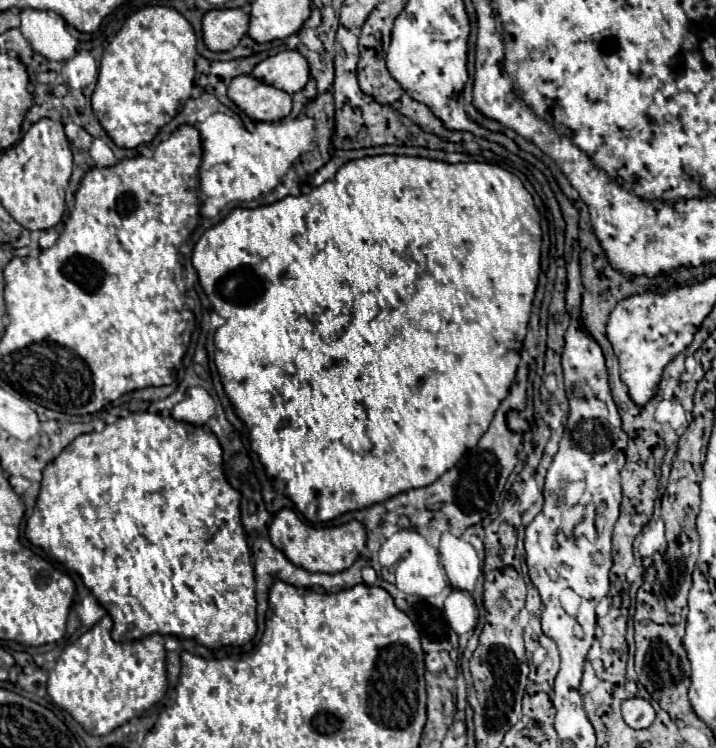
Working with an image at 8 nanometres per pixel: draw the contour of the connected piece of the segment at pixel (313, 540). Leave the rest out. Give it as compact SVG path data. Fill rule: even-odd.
M283 508L273 516L273 522L269 526L269 538L275 548L279 548L295 566L301 566L309 572L325 572L325 574L337 574L347 570L361 554L367 532L359 520L351 520L341 526L311 526L303 522L291 508Z

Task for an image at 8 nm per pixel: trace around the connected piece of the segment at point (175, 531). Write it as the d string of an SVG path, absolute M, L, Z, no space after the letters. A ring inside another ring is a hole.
M141 412L141 414L129 414L127 418L119 418L117 422L105 426L103 432L89 432L77 436L51 464L47 464L47 468L43 470L43 482L41 482L37 506L25 526L25 536L33 546L43 548L51 558L61 562L67 570L77 572L81 576L81 580L91 590L91 594L111 614L115 622L111 630L113 640L119 642L139 640L143 636L157 632L175 638L195 638L199 644L207 648L219 648L231 644L241 646L247 644L257 632L257 622L255 622L257 602L255 602L255 578L253 578L251 552L241 524L239 502L241 502L241 494L239 490L231 488L231 484L223 474L221 446L209 428L195 426L189 422L179 422L169 414L163 416L163 414Z

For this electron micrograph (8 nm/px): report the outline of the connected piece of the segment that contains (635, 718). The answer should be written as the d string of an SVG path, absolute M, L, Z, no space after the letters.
M629 698L621 704L621 712L623 712L623 720L639 730L639 728L649 728L651 722L655 720L655 710L651 706L651 702L643 700L643 698Z

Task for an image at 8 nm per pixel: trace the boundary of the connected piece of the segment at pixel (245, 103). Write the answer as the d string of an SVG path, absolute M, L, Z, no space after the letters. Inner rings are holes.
M237 76L229 98L253 120L281 120L291 112L291 94L251 76Z

